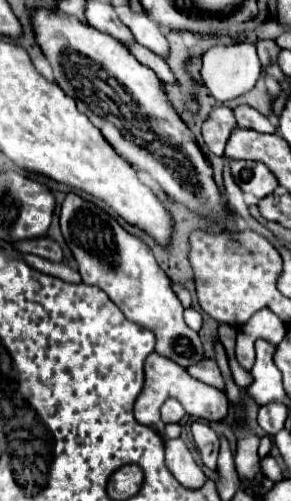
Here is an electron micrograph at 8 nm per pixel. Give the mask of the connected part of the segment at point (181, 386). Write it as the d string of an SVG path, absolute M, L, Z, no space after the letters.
M151 352L145 360L145 386L143 386L141 394L137 396L137 410L133 410L133 414L135 414L137 422L157 430L157 434L161 434L163 440L165 440L165 432L163 432L165 424L159 416L159 408L167 398L179 398L179 402L183 404L187 414L191 412L199 418L209 420L209 422L221 422L227 418L227 412L229 412L229 402L227 402L227 396L223 392L215 390L213 386L205 386L203 382L191 378L185 368L171 362L169 358L163 358L157 352Z

